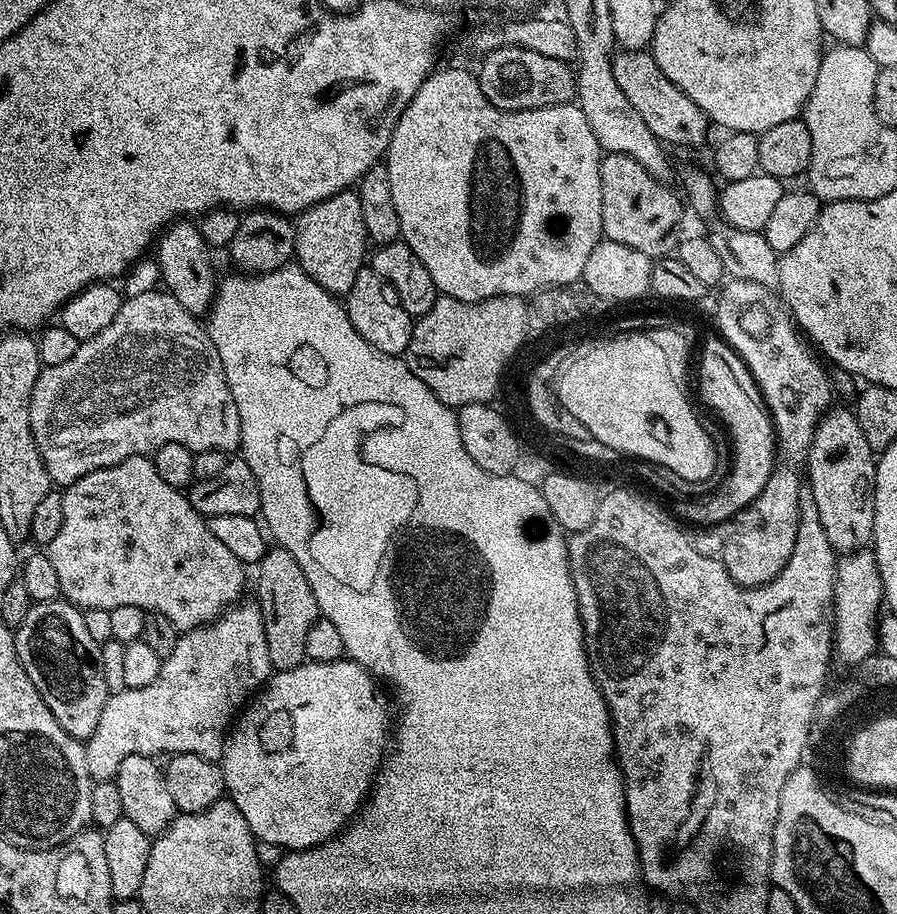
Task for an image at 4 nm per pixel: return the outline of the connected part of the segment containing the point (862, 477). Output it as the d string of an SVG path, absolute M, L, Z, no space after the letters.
M836 406L820 417L818 426L814 430L812 445L808 451L808 459L806 461L806 487L814 494L814 502L818 505L820 522L822 522L822 526L826 530L826 538L830 538L830 546L835 548L837 553L847 554L850 552L859 552L871 541L872 531L874 530L874 486L872 483L876 480L876 461L877 457L873 453L870 442L866 442L865 436L862 435L862 426L858 426L858 418L856 417L855 411L848 409L847 412L846 409Z

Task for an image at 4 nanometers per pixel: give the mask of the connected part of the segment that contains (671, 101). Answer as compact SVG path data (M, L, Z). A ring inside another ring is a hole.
M617 51L612 57L612 70L614 82L618 82L622 94L626 94L630 106L634 106L642 122L650 126L650 134L654 134L665 145L685 144L686 147L692 148L707 138L708 128L710 129L708 116L687 94L678 90L678 86L674 86L670 78L666 78L666 74L662 74L651 51Z

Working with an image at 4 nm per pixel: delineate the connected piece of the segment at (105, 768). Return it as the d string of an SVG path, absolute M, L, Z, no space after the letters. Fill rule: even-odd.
M255 602L244 603L233 604L209 624L181 631L174 651L163 657L158 678L154 678L150 686L124 688L109 695L102 706L96 729L84 744L86 766L93 781L113 779L122 758L128 758L130 754L156 758L159 757L159 752L193 752L202 758L215 761L223 757L224 741L230 728L228 716L235 717L245 707L249 697L274 672L270 662L270 650L266 650L266 626L262 622L260 605Z

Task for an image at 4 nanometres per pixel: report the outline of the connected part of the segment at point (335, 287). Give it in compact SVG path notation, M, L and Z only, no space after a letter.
M359 191L339 192L304 212L294 220L296 226L295 263L303 272L310 274L322 290L337 298L347 297L354 278L365 267L370 252L370 241L366 234L366 222L362 222L362 202Z

